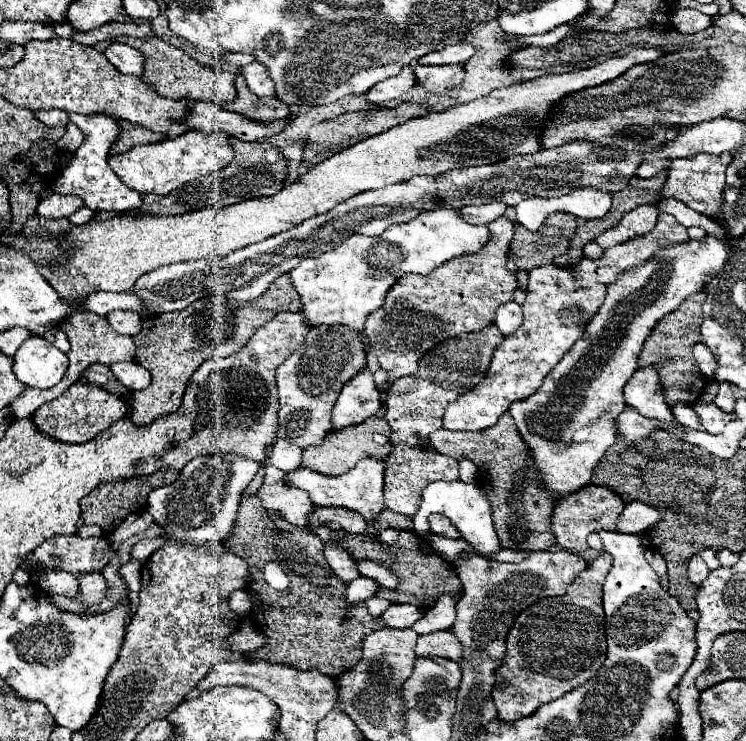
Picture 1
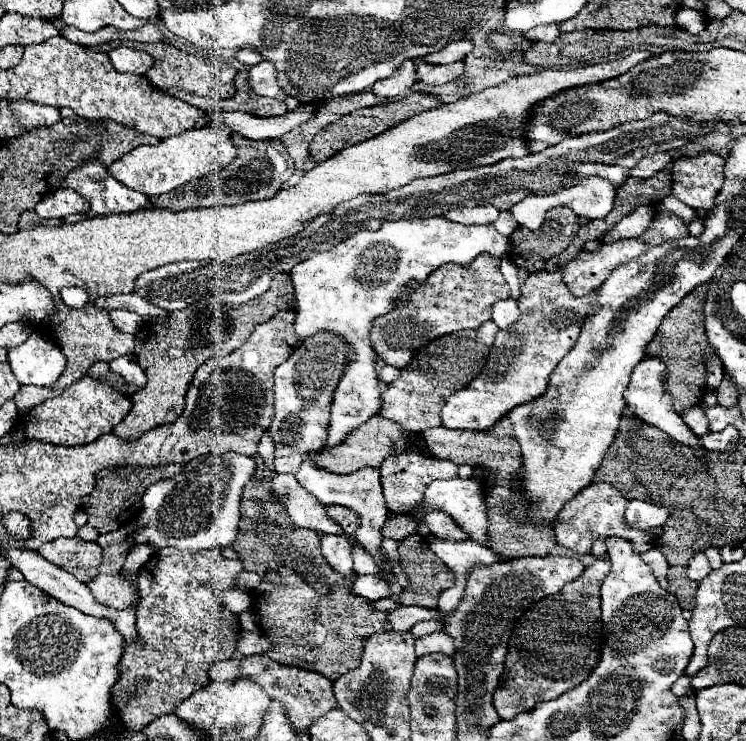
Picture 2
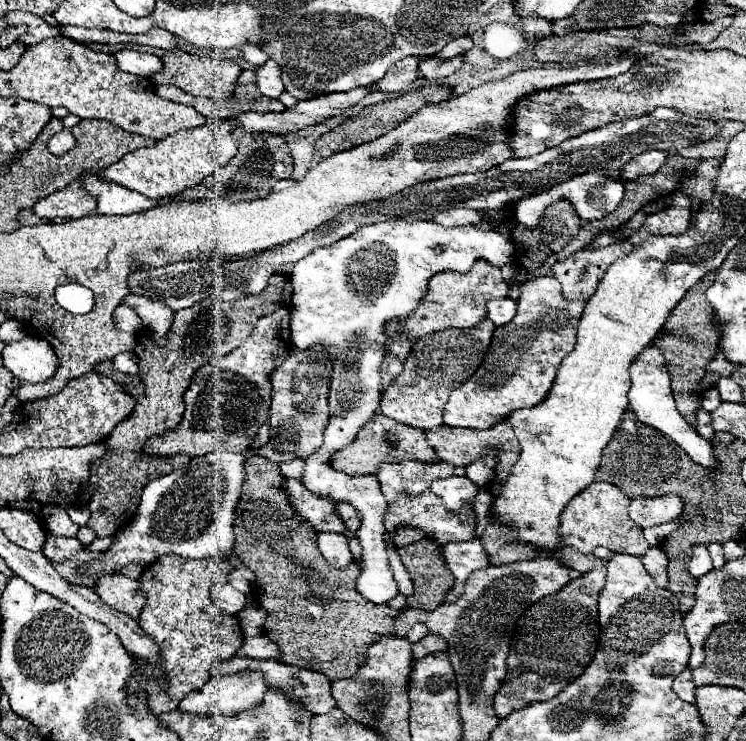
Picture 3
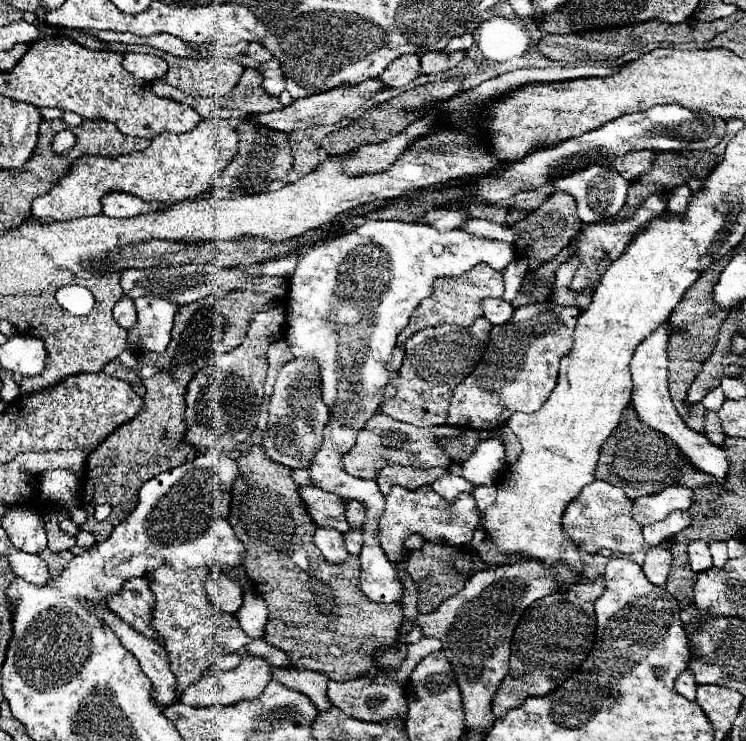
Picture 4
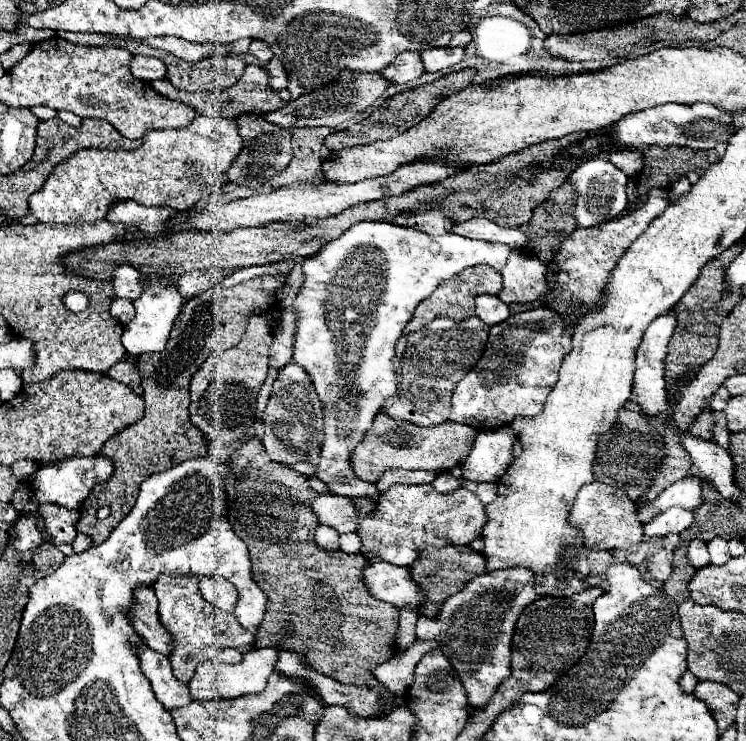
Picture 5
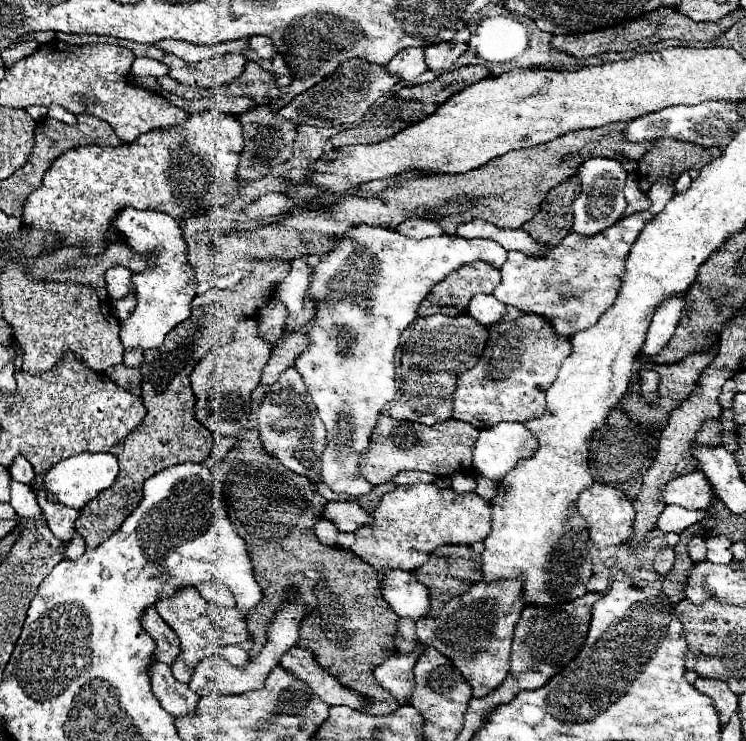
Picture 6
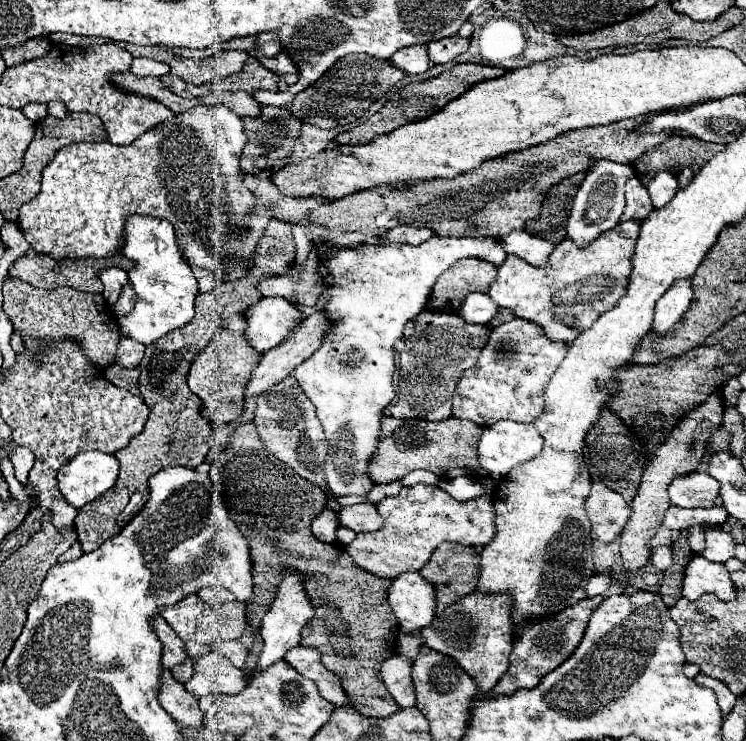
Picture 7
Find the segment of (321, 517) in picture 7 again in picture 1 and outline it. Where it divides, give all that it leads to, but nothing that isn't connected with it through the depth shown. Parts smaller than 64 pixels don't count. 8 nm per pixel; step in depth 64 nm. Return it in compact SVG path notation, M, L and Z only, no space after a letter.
M326 542L326 546L324 546L324 556L326 556L326 562L330 564L330 568L334 570L334 574L336 574L342 582L350 584L354 578L360 576L358 568L356 568L356 562L348 556L346 550L340 550L334 542Z

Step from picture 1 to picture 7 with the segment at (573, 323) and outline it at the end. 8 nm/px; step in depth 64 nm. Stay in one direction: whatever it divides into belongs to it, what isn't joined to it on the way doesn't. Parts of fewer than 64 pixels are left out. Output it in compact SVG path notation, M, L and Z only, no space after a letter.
M524 318L492 328L490 340L484 346L474 368L466 370L454 392L452 416L470 420L478 426L492 426L498 420L534 422L544 410L544 390L564 360L568 344L552 342L544 330Z

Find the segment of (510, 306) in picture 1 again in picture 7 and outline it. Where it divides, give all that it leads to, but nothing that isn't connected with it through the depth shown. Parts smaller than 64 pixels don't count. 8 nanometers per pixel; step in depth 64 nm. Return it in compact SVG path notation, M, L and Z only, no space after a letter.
M468 294L468 298L464 300L464 308L458 310L460 316L464 316L466 322L476 322L476 324L490 324L492 318L498 314L496 302L488 296L488 294Z

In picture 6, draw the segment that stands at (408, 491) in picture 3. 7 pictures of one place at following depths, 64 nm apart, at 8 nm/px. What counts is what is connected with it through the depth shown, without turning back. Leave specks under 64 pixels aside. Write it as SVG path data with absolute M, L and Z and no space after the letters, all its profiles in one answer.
M400 472L392 478L394 484L432 484L434 480L436 476L430 472Z

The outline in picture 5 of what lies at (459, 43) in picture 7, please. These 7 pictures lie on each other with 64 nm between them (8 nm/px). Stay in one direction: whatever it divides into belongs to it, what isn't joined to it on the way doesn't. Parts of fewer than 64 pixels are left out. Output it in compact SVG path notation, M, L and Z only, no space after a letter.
M440 48L440 50L424 50L422 64L426 72L446 72L454 64L458 64L464 56L464 48Z

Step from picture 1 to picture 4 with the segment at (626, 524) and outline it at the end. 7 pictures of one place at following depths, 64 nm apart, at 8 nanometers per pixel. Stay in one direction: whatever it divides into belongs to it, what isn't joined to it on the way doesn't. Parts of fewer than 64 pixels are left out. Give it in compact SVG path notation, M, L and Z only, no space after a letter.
M670 486L656 496L636 498L632 504L632 518L638 524L648 526L648 524L664 520L670 512L688 510L692 504L692 498L694 498L692 490L684 486Z

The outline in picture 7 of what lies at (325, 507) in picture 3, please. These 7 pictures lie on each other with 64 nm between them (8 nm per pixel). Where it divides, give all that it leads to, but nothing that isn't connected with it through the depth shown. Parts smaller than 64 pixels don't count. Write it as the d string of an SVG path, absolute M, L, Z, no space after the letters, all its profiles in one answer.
M354 504L354 506L342 506L336 510L338 522L344 528L350 528L354 532L370 532L380 530L382 518L376 514L376 508L372 504Z

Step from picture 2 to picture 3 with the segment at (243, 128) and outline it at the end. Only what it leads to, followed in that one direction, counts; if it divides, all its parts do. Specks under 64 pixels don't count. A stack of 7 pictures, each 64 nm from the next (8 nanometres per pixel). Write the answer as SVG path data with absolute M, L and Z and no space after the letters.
M360 88L360 90L352 90L352 92L344 92L344 94L324 94L320 98L312 98L312 100L304 100L304 102L298 102L296 106L280 112L280 114L260 114L260 112L244 112L244 114L238 114L234 116L234 120L242 126L244 132L248 134L288 134L288 132L296 132L296 130L302 130L304 126L312 126L316 122L322 122L324 118L328 116L334 116L334 114L340 114L342 110L358 104L364 96L368 94L366 88Z

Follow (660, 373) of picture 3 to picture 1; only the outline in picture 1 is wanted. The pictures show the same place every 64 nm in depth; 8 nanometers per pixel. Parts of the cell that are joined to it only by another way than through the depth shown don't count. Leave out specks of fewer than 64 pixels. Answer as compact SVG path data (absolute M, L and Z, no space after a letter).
M638 368L634 376L624 386L626 404L636 408L646 418L660 418L664 422L674 422L670 406L664 402L658 374L652 368Z

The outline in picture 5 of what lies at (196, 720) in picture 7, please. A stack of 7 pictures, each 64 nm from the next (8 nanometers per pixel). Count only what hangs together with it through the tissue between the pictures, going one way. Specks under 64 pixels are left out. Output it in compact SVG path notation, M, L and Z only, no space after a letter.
M138 644L136 654L140 658L140 670L150 680L158 702L162 702L166 710L192 702L192 698L188 698L188 686L174 678L168 656L152 650L148 644Z

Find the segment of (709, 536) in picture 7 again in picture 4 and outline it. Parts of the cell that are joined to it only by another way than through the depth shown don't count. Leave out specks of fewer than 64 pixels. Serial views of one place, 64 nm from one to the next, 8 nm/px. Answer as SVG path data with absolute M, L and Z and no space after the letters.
M710 542L710 552L714 558L714 566L722 568L728 560L728 552L726 552L726 542Z

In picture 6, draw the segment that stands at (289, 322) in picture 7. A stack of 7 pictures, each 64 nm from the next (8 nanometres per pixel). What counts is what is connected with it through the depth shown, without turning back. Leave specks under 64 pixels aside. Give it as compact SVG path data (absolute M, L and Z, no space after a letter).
M276 298L268 300L268 304L264 304L262 310L258 310L256 318L260 322L260 330L262 330L262 336L266 342L270 342L270 344L278 342L278 338L282 336L286 316L288 316L286 308Z

